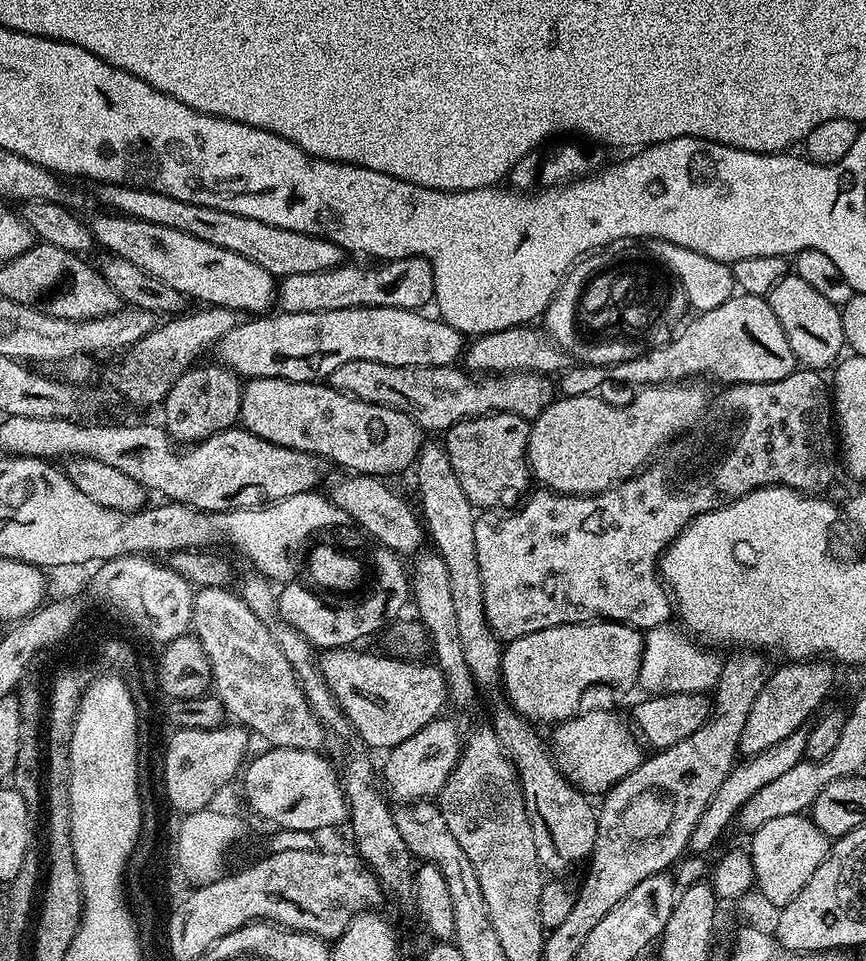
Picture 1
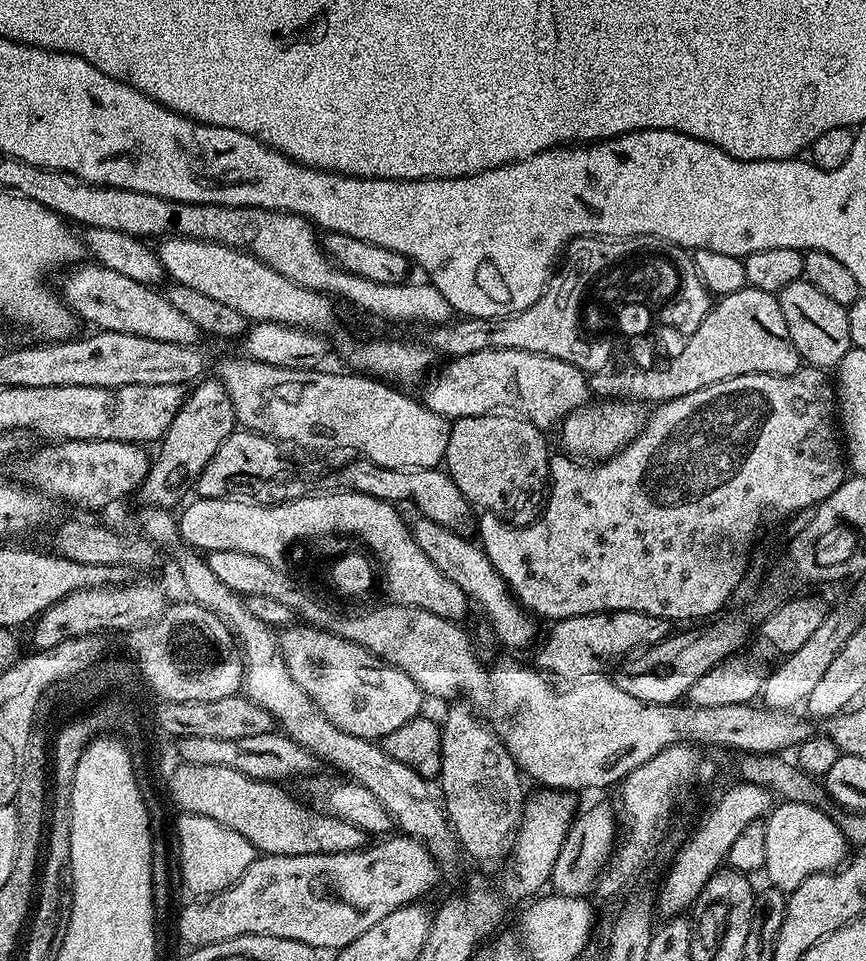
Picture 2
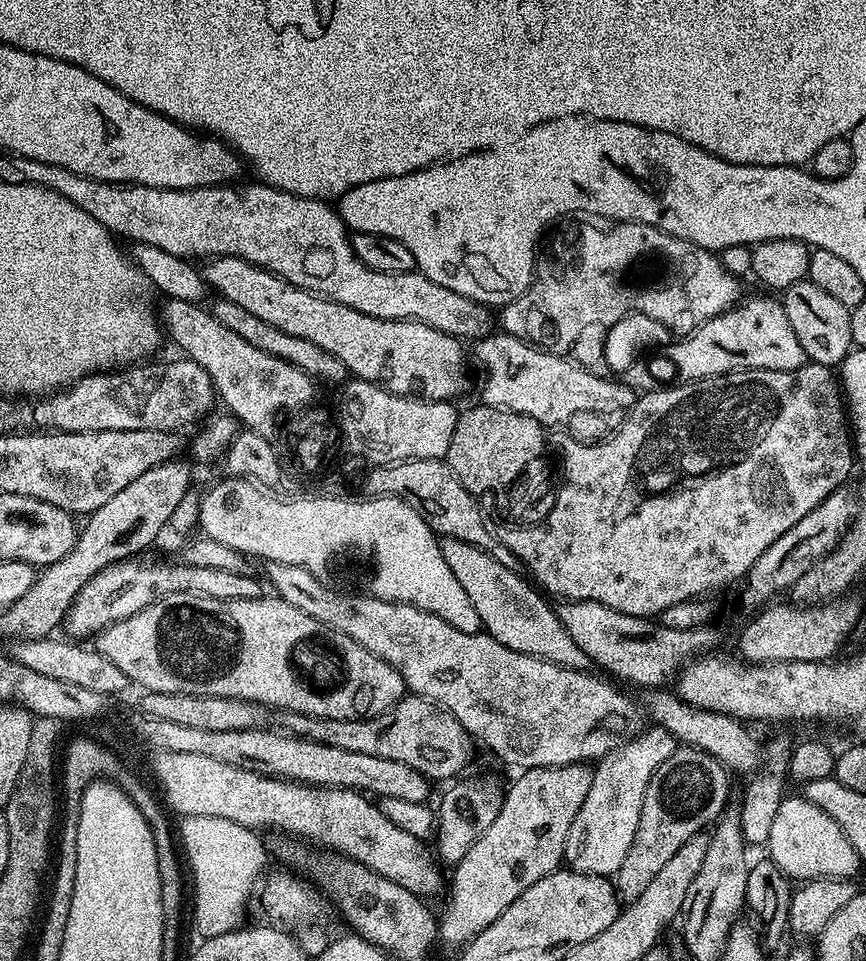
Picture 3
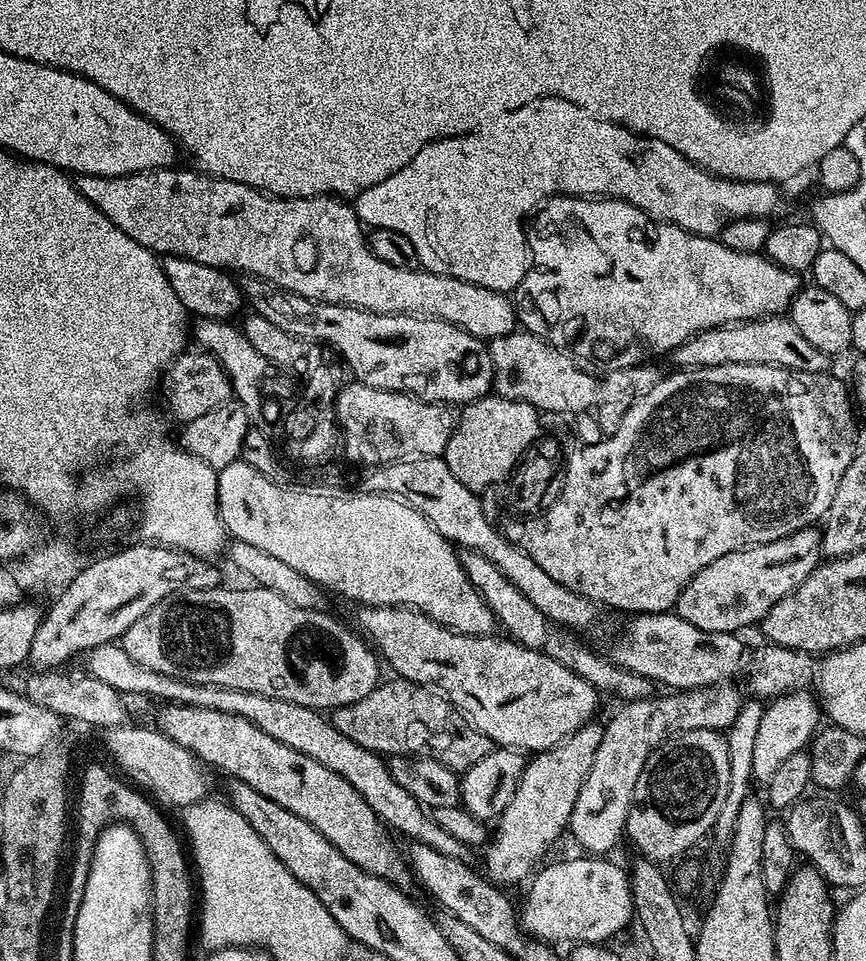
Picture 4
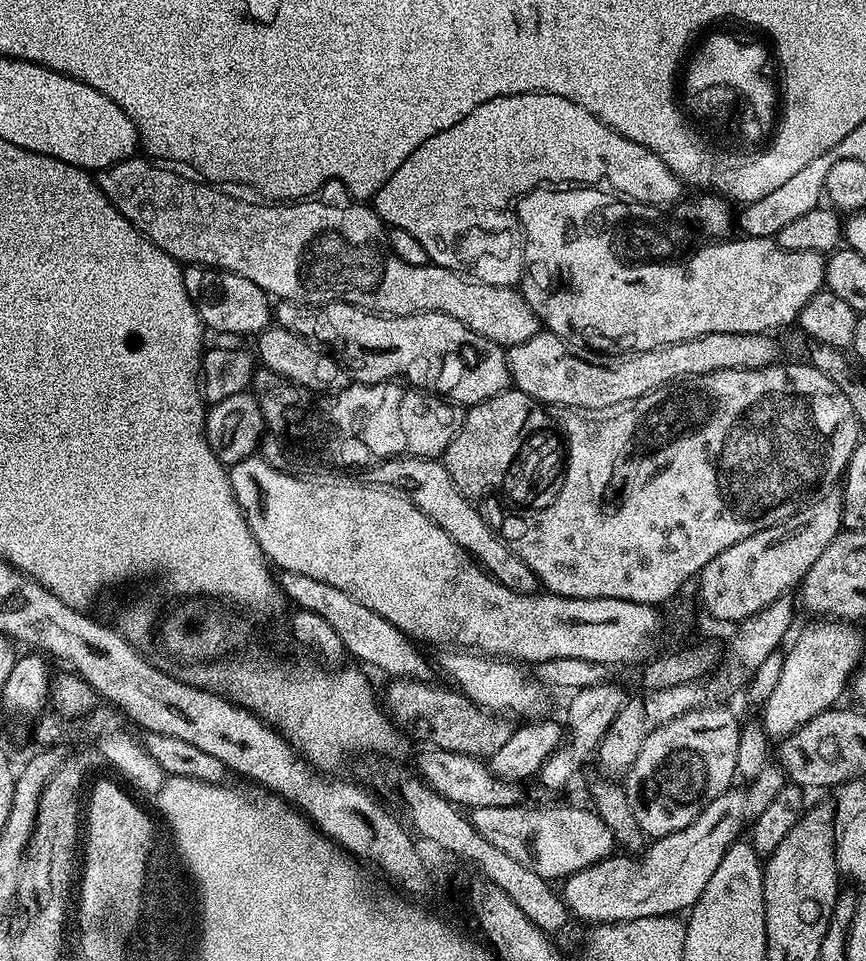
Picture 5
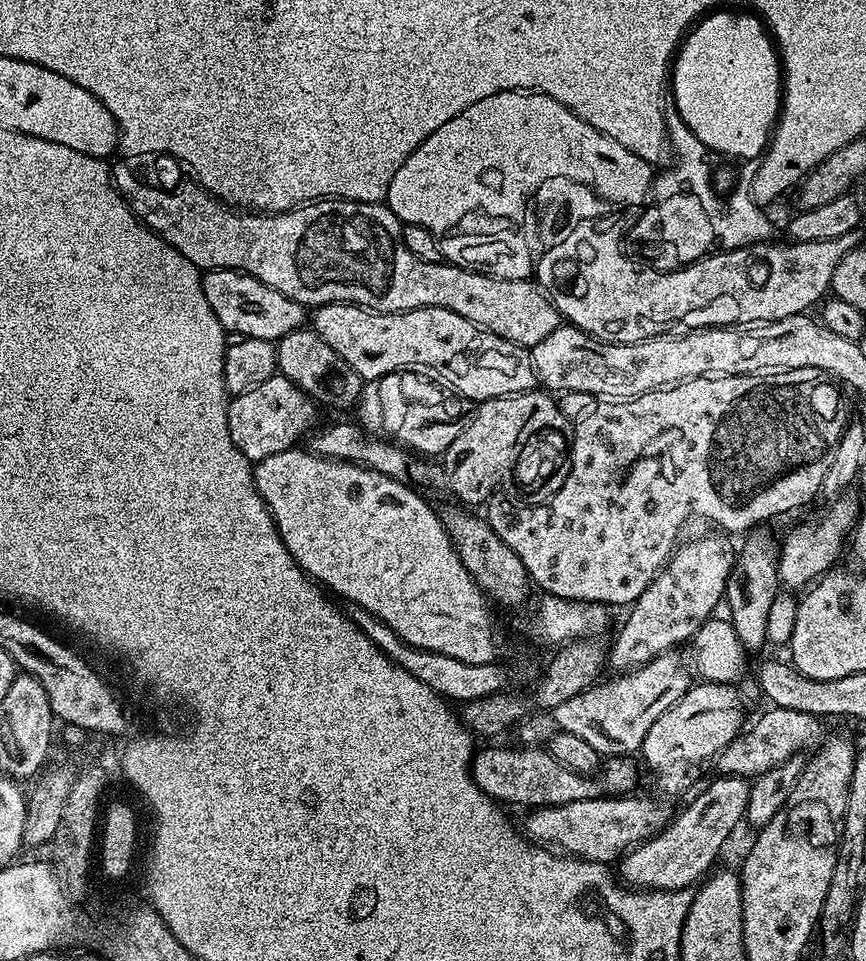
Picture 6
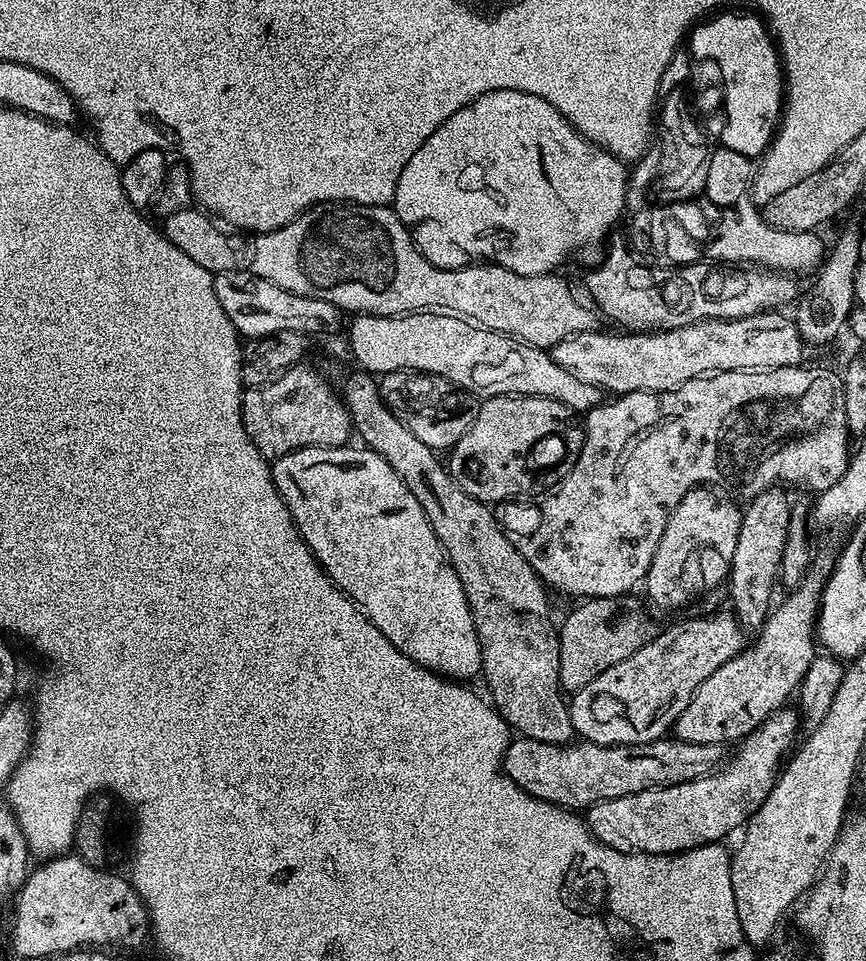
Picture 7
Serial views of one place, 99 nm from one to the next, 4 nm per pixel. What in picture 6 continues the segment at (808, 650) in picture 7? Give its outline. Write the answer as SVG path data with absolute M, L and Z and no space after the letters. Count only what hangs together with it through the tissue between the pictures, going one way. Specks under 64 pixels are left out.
M698 682L689 687L686 695L671 707L670 710L662 714L650 726L650 730L644 739L642 757L644 764L652 771L652 780L656 783L656 788L660 792L665 792L668 796L680 796L696 779L700 776L700 767L704 763L715 761L717 754L725 748L729 742L740 735L744 720L744 708L740 705L740 696L737 689L731 684L709 684Z

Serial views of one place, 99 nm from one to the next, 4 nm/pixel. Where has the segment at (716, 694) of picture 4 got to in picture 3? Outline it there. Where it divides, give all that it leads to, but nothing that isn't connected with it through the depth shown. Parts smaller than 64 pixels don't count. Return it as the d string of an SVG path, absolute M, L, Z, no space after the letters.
M657 724L651 727L636 738L631 737L618 744L597 761L590 791L571 823L564 847L565 863L573 871L610 878L625 861L640 825L646 786L654 770L678 747L677 739L667 729Z

